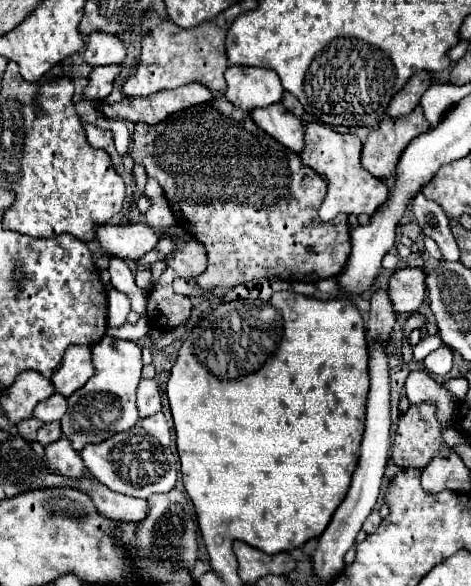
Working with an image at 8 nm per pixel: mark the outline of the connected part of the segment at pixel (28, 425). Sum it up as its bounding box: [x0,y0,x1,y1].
[17,417,43,443]

